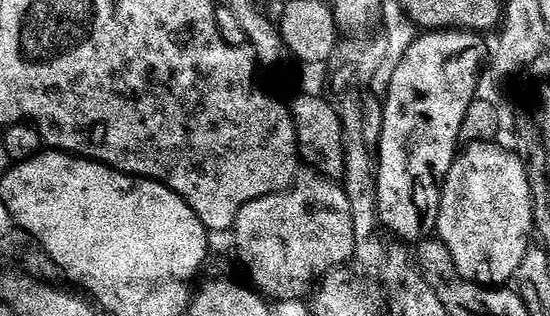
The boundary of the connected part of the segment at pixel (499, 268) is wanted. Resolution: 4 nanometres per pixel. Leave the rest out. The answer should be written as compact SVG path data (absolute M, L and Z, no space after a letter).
M476 140L473 144L464 144L456 153L455 160L452 161L450 170L444 179L444 185L440 191L440 205L438 206L438 218L436 219L435 235L444 243L446 250L450 250L450 258L454 258L454 266L465 278L474 281L476 284L487 284L489 286L504 286L515 277L518 270L518 262L522 262L522 254L530 247L528 235L532 236L534 232L532 217L532 194L530 182L527 178L525 161L515 152L508 148L496 144L492 140Z

